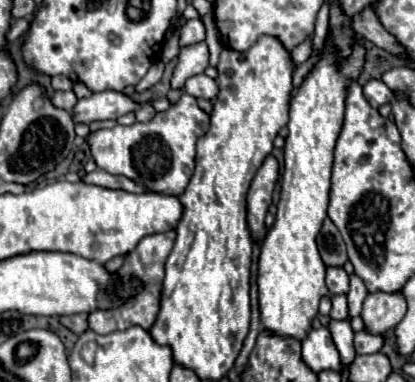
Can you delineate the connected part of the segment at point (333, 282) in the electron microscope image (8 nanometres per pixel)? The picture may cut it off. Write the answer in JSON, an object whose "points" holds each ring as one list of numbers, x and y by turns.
{"points":[[326,268,326,286,330,296,348,292,348,274,344,268]]}

